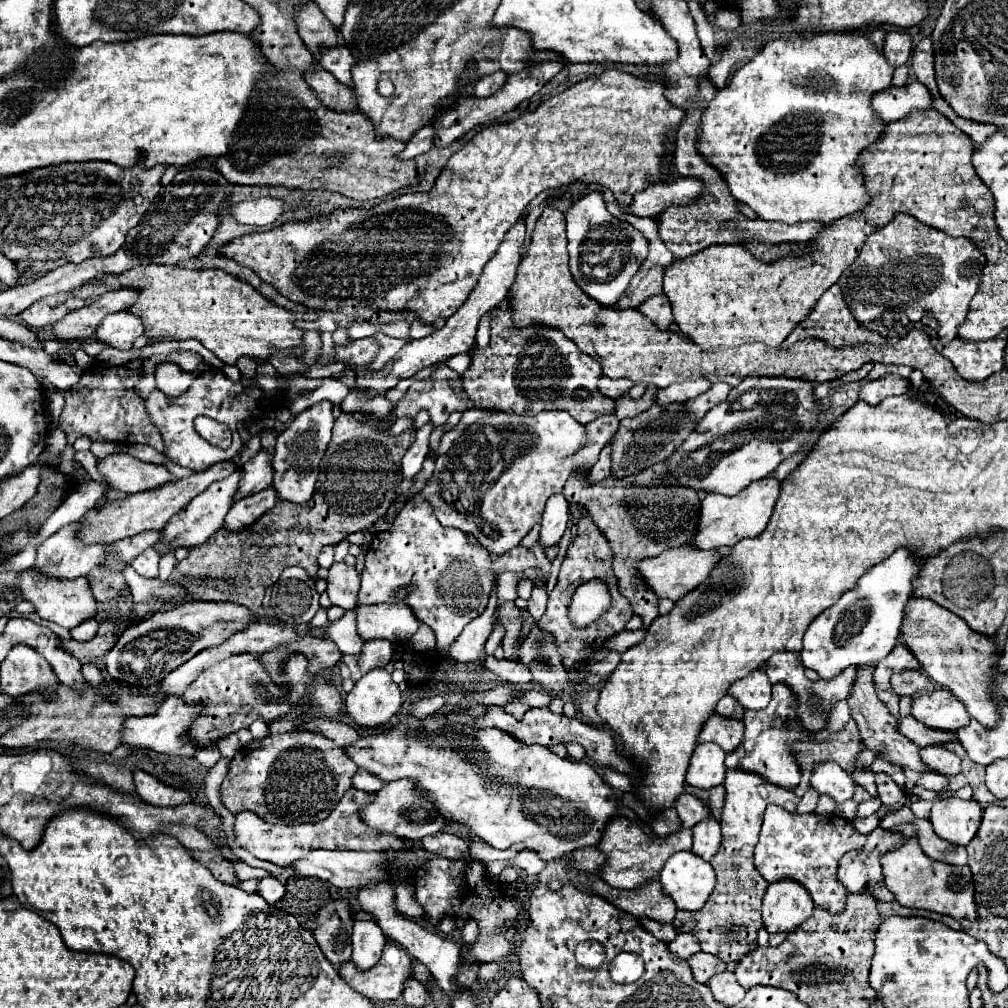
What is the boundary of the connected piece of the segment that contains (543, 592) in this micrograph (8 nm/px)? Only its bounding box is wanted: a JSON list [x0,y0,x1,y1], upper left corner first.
[527,586,547,622]

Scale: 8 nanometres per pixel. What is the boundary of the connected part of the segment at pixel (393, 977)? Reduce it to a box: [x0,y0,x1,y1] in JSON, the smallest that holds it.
[339,942,413,1000]

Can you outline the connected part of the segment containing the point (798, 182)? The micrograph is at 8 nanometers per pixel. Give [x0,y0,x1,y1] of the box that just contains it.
[695,34,895,224]

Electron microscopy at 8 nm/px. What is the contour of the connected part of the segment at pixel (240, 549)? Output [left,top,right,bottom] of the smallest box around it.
[167,412,415,614]

